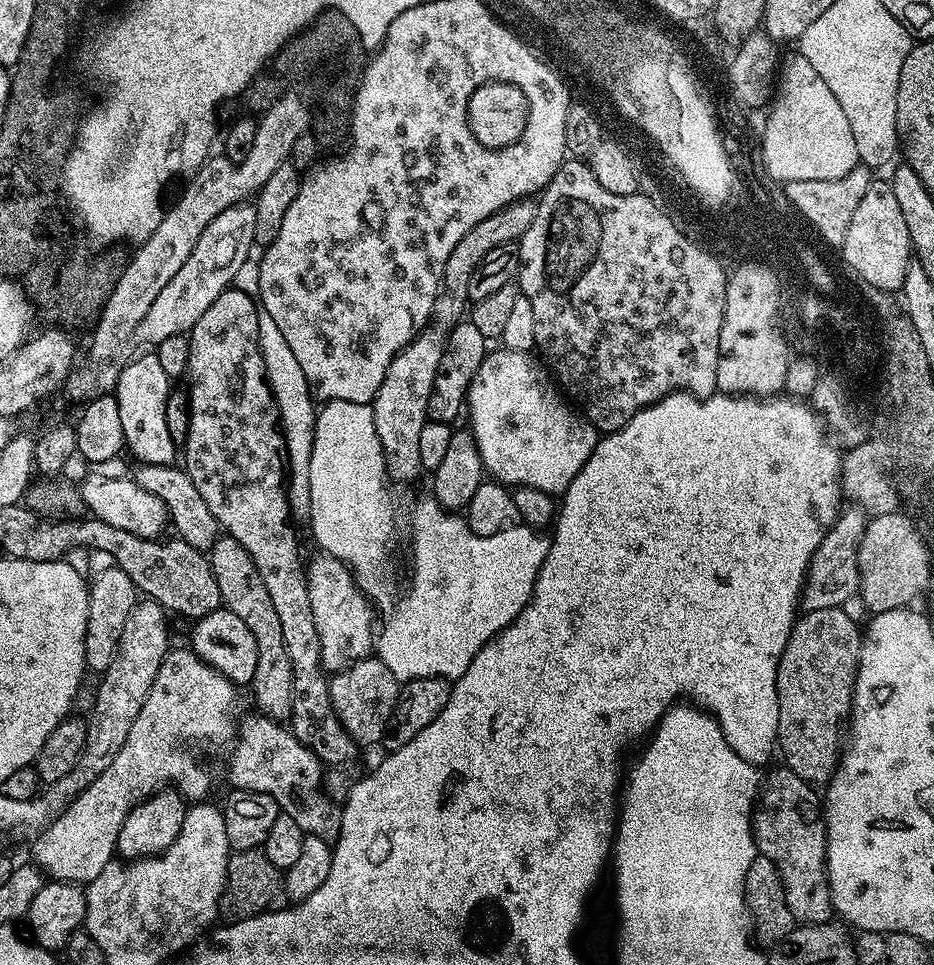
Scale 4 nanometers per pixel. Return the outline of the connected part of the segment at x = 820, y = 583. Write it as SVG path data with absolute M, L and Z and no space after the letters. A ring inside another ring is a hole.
M848 507L841 511L836 523L832 525L832 529L824 533L824 540L812 556L811 563L808 564L808 575L802 593L804 612L813 612L823 608L839 608L847 605L847 600L859 593L860 567L858 566L858 550L869 517L864 516L863 507Z

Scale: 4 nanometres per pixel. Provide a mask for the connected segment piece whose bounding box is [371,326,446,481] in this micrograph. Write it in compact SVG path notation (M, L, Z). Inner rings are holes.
M428 326L421 330L411 344L406 345L390 362L386 378L372 399L374 426L384 451L384 465L393 481L412 480L416 475L421 475L418 438L422 434L422 426L429 421L428 403L434 386L434 374L438 374L438 362L444 353L445 339L443 327Z

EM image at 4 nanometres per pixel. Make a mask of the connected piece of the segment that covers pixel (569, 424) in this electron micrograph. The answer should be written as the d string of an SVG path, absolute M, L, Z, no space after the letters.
M489 351L485 355L466 401L466 416L472 419L470 431L476 439L476 448L480 451L485 473L493 481L505 486L537 488L543 492L562 494L570 482L574 482L578 470L586 466L590 454L596 448L598 429L565 399L557 381L543 363L535 364L528 352L499 351Z

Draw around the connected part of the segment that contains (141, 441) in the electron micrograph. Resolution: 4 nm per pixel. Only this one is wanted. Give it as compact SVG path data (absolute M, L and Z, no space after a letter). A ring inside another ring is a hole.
M148 350L145 356L132 360L119 369L114 383L114 395L118 404L119 417L127 451L132 451L136 462L143 464L175 465L178 460L178 444L172 441L168 429L168 384L170 378L162 370L155 351Z

